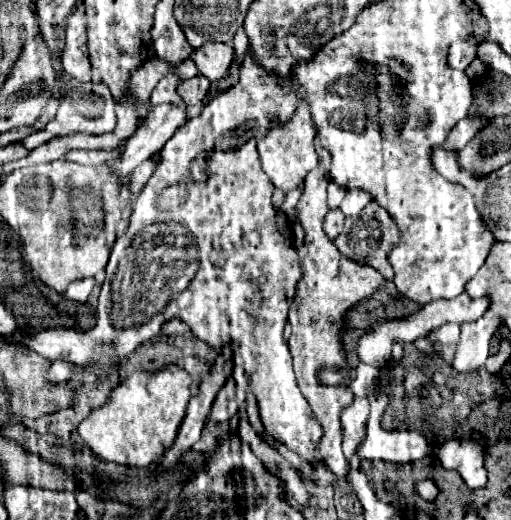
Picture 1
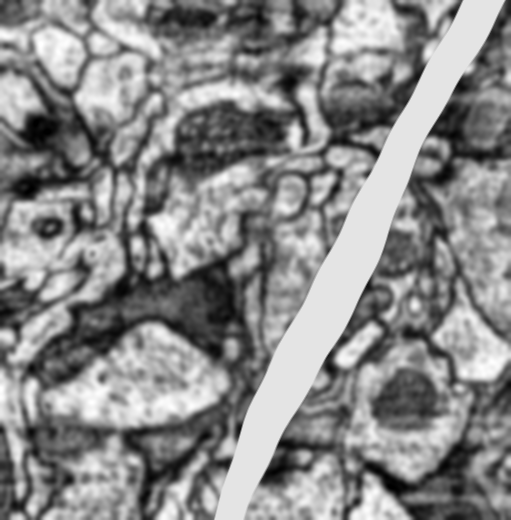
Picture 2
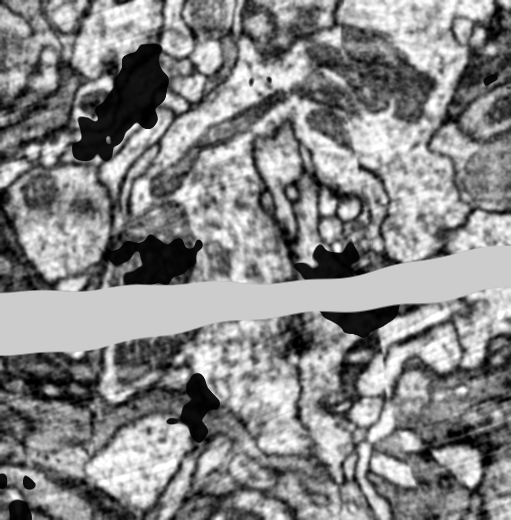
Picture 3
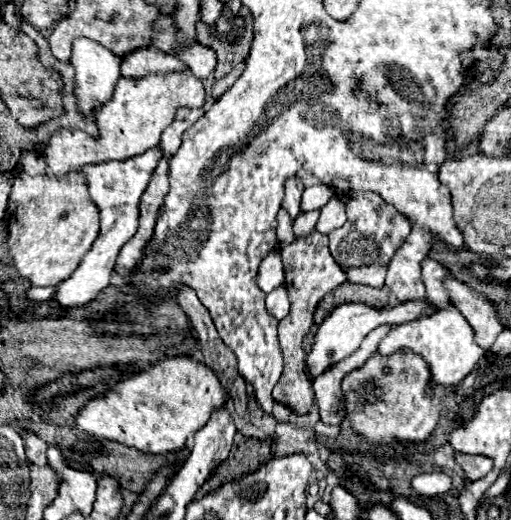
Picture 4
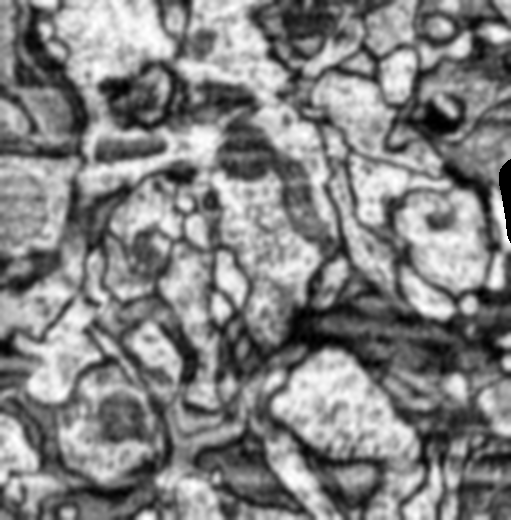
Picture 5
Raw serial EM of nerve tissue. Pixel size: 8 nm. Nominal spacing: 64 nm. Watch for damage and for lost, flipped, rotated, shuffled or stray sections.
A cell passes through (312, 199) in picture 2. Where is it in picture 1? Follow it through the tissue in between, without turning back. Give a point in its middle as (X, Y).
(335, 221)

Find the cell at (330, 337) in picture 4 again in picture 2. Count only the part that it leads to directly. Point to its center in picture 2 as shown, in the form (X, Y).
(347, 357)

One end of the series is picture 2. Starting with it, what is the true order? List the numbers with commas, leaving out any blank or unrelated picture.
2, 5, 4, 3, 1

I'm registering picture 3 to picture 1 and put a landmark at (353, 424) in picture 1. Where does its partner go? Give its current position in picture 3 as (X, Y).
(357, 445)

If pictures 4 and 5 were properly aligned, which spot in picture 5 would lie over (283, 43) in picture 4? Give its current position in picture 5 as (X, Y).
(238, 46)

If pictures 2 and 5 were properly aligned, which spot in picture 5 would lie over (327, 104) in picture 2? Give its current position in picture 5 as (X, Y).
(169, 100)

